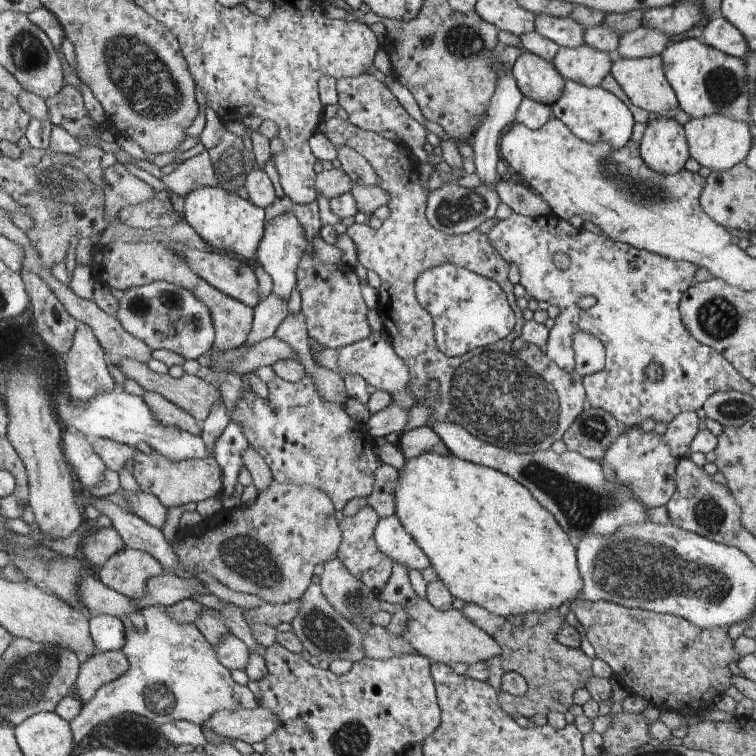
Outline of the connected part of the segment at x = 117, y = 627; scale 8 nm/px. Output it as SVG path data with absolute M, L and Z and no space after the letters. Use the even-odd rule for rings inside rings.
M114 615L90 617L90 631L99 652L120 651L127 641L124 624Z

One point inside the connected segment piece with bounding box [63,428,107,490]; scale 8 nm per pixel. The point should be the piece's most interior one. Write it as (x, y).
(80, 453)

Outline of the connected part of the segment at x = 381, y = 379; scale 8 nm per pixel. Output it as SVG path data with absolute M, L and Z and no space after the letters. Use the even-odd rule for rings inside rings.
M373 332L368 338L337 349L340 375L344 373L359 374L367 384L378 390L394 392L410 392L411 371L403 358L396 354L395 347L382 338L381 332Z

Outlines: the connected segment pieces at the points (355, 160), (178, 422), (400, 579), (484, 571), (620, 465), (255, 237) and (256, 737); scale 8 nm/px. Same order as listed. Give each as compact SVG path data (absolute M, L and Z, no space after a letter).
M336 145L337 158L341 168L359 185L376 185L379 181L370 163L357 150L346 145Z
M145 391L143 397L140 398L144 399L160 423L188 431L193 435L201 434L201 424L192 415L182 411L179 406L166 400L160 394L154 391Z
M395 563L391 580L377 594L379 601L385 600L390 604L401 604L401 606L407 604L408 608L405 610L408 613L408 623L402 637L411 642L418 654L428 657L431 662L447 665L464 662L464 664L471 665L482 661L489 662L503 652L499 642L492 638L492 635L489 635L487 631L476 626L463 611L454 608L439 611L427 599L419 598L410 586L408 569L407 566Z
M422 453L419 457L405 460L404 466L399 470L394 492L396 516L400 518L407 533L419 543L424 554L431 558L432 568L444 586L452 593L454 599L461 598L464 602L477 604L501 617L517 617L526 613L546 613L550 609L557 609L566 600L572 601L578 598L578 593L583 587L583 580L577 567L574 546L570 543L566 532L562 530L555 515L531 493L531 490L528 490L528 487L512 478L511 475L486 465L458 458L452 454L444 456L438 453Z
M638 426L622 430L622 434L606 449L599 463L609 481L612 476L616 476L617 482L628 488L639 503L647 509L656 509L657 506L667 506L676 490L677 462L678 458L671 453L663 435L654 430L645 432Z
M200 187L184 197L184 220L216 251L236 254L237 257L255 260L265 233L266 210L257 207L237 192L226 192L223 187Z
M258 706L253 709L216 712L202 724L202 730L209 737L240 739L248 744L254 744L270 737L278 724L277 715L267 708Z

